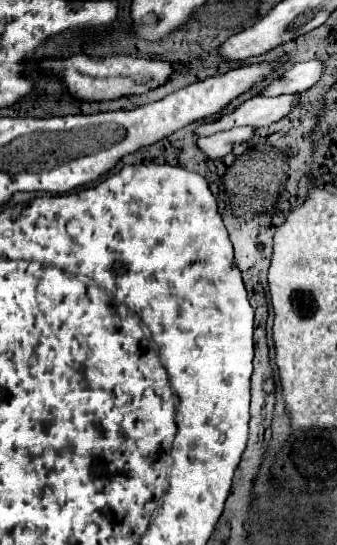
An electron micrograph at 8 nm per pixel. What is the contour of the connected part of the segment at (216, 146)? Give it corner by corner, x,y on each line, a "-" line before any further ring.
233,128
227,132
217,132
207,138
199,138
195,144
207,158
217,160
217,158
223,158
225,154
229,154
235,144
241,144
247,138
251,138
253,132
255,132
255,128

